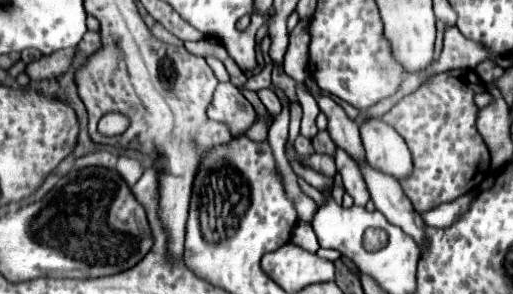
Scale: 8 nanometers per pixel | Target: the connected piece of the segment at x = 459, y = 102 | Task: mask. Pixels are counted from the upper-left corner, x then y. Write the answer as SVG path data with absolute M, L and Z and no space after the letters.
M472 69L446 71L446 73L430 77L414 93L402 97L388 113L382 115L382 121L392 125L404 137L408 149L412 151L414 171L412 171L410 179L402 183L402 187L418 213L426 213L442 203L458 199L460 195L476 189L482 183L482 179L488 175L490 151L486 149L486 143L482 141L482 135L476 129L478 107L474 103L474 95L484 93L484 91L486 91L486 83L476 75L476 71L472 71Z

